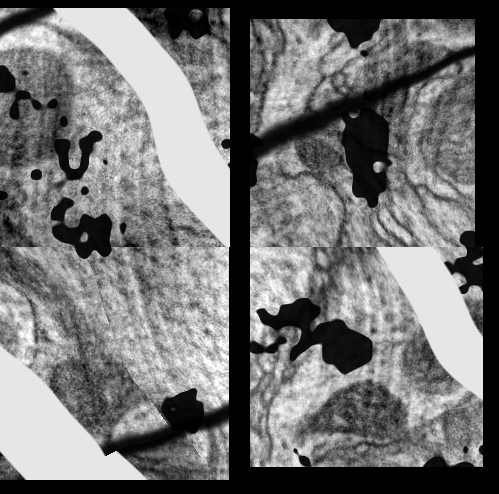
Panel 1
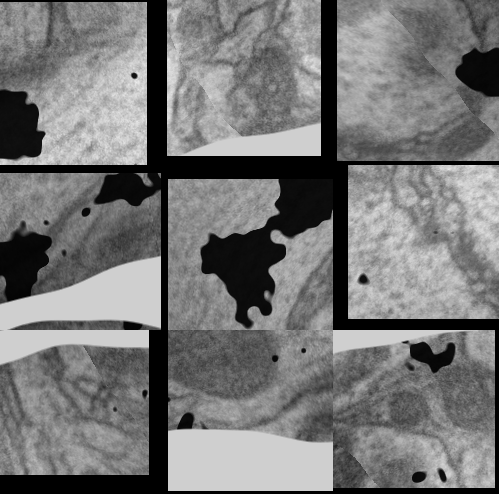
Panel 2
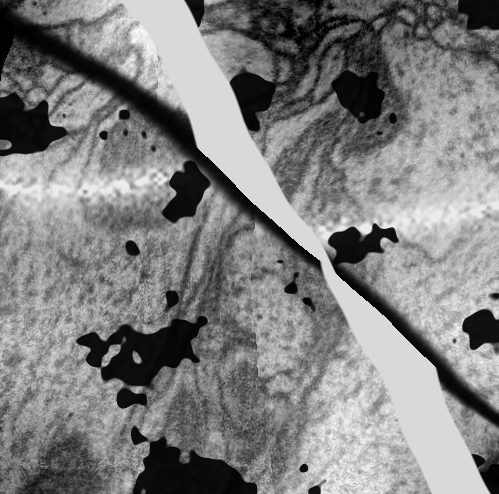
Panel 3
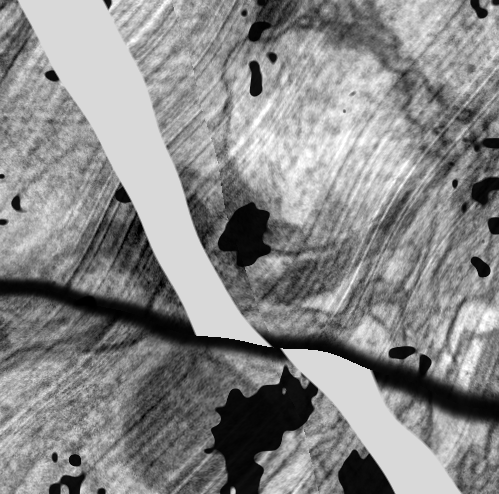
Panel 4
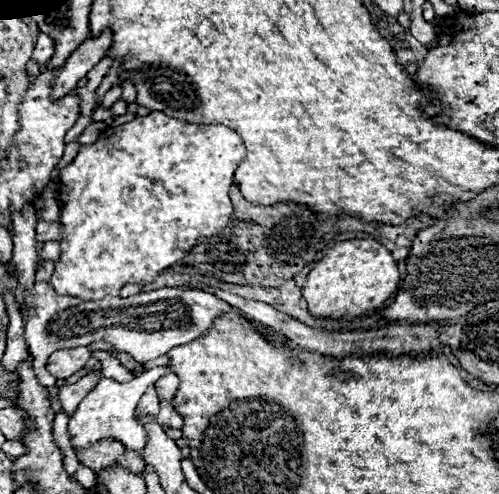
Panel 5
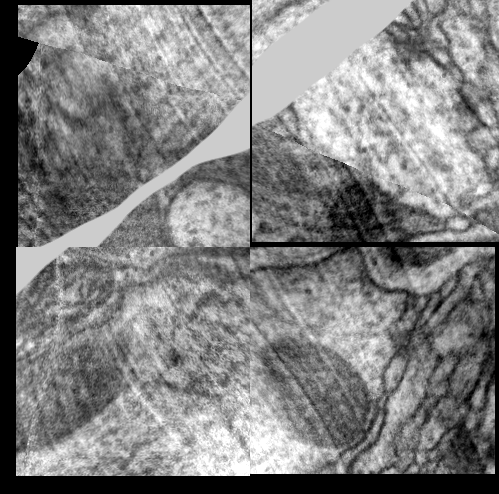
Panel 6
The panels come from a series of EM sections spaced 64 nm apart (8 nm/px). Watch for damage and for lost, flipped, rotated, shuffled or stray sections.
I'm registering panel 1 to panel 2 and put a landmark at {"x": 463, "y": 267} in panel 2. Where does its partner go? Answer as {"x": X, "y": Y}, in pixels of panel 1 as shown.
{"x": 314, "y": 290}

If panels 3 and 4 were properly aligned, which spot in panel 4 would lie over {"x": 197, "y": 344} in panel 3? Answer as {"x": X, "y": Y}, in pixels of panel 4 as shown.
{"x": 52, "y": 332}

